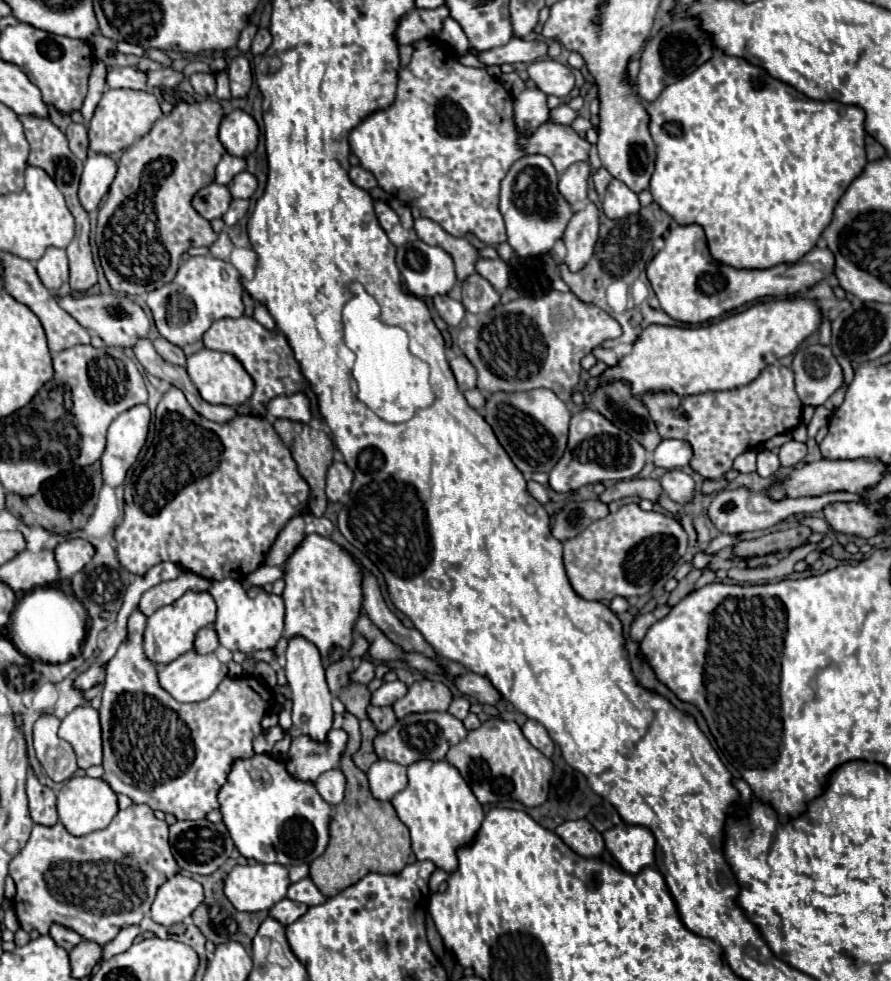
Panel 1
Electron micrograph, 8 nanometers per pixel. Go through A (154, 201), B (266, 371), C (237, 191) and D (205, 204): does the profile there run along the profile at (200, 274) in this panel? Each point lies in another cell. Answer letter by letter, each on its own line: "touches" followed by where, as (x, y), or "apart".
A: touches (165, 283)
B: touches (219, 319)
C: apart
D: apart

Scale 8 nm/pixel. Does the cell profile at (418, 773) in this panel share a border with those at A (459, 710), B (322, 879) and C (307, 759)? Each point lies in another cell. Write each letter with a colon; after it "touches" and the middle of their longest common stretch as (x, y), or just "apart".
A: apart
B: touches (407, 829)
C: apart

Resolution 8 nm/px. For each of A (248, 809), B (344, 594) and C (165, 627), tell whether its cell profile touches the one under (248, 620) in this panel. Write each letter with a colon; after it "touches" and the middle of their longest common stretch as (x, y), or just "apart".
A: apart
B: touches (284, 614)
C: touches (215, 605)

